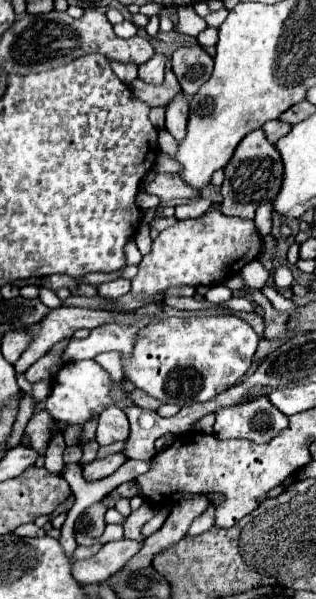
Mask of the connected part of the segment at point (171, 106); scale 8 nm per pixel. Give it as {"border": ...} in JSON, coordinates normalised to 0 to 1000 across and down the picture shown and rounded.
{"border":[[[566,154],[528,174],[528,197],[522,197],[522,214],[554,227],[554,234],[573,234],[573,227],[585,227],[592,190],[598,190],[598,164],[592,157]]]}

